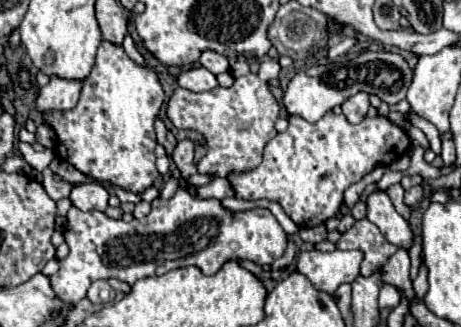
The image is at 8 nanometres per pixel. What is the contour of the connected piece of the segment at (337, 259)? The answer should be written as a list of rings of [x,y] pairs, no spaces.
[[[317,249],[298,255],[298,273],[306,275],[308,281],[336,301],[336,289],[342,283],[352,283],[360,273],[360,251],[322,252]]]

